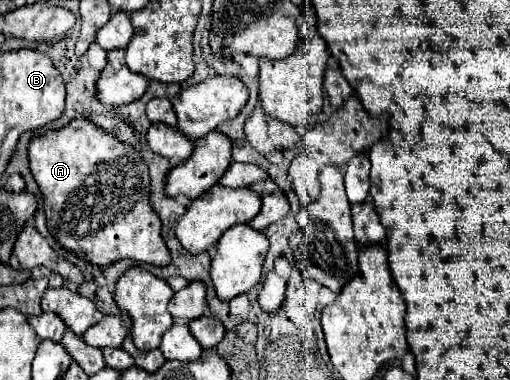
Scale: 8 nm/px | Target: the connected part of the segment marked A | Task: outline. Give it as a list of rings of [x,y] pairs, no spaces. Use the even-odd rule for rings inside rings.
[[[71,120],[65,128],[49,130],[29,142],[29,166],[45,200],[47,228],[65,250],[85,254],[81,258],[97,266],[107,266],[121,258],[157,266],[167,266],[171,262],[171,254],[161,236],[161,218],[157,218],[149,204],[147,164],[129,144],[121,144],[121,140],[109,136],[109,132],[89,120]]]

